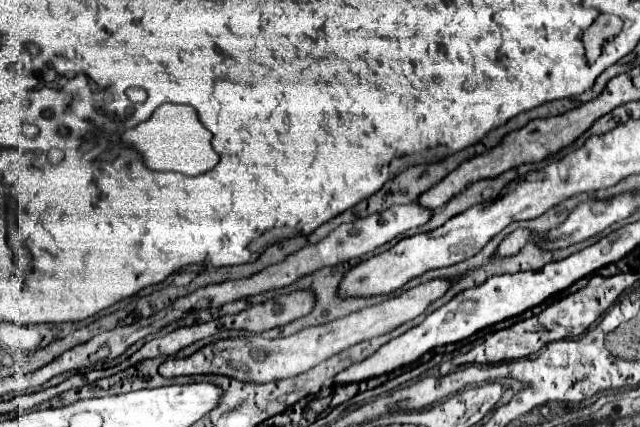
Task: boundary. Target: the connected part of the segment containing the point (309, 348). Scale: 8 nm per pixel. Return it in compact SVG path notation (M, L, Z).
M432 279L428 283L422 283L422 285L416 285L408 291L404 291L398 297L392 297L378 305L350 313L344 319L336 319L336 321L316 325L316 327L306 327L290 337L278 337L278 339L248 337L246 343L240 347L226 347L222 351L214 351L214 347L208 345L186 359L166 359L160 365L158 373L162 377L214 373L214 375L226 375L226 377L232 377L232 379L238 379L244 383L258 383L258 385L278 381L278 379L288 379L288 377L300 375L300 373L316 367L320 361L326 361L326 359L342 353L344 349L354 347L356 343L386 335L386 333L398 329L402 323L416 319L418 315L422 315L428 309L430 303L444 297L450 287L452 287L450 279Z

